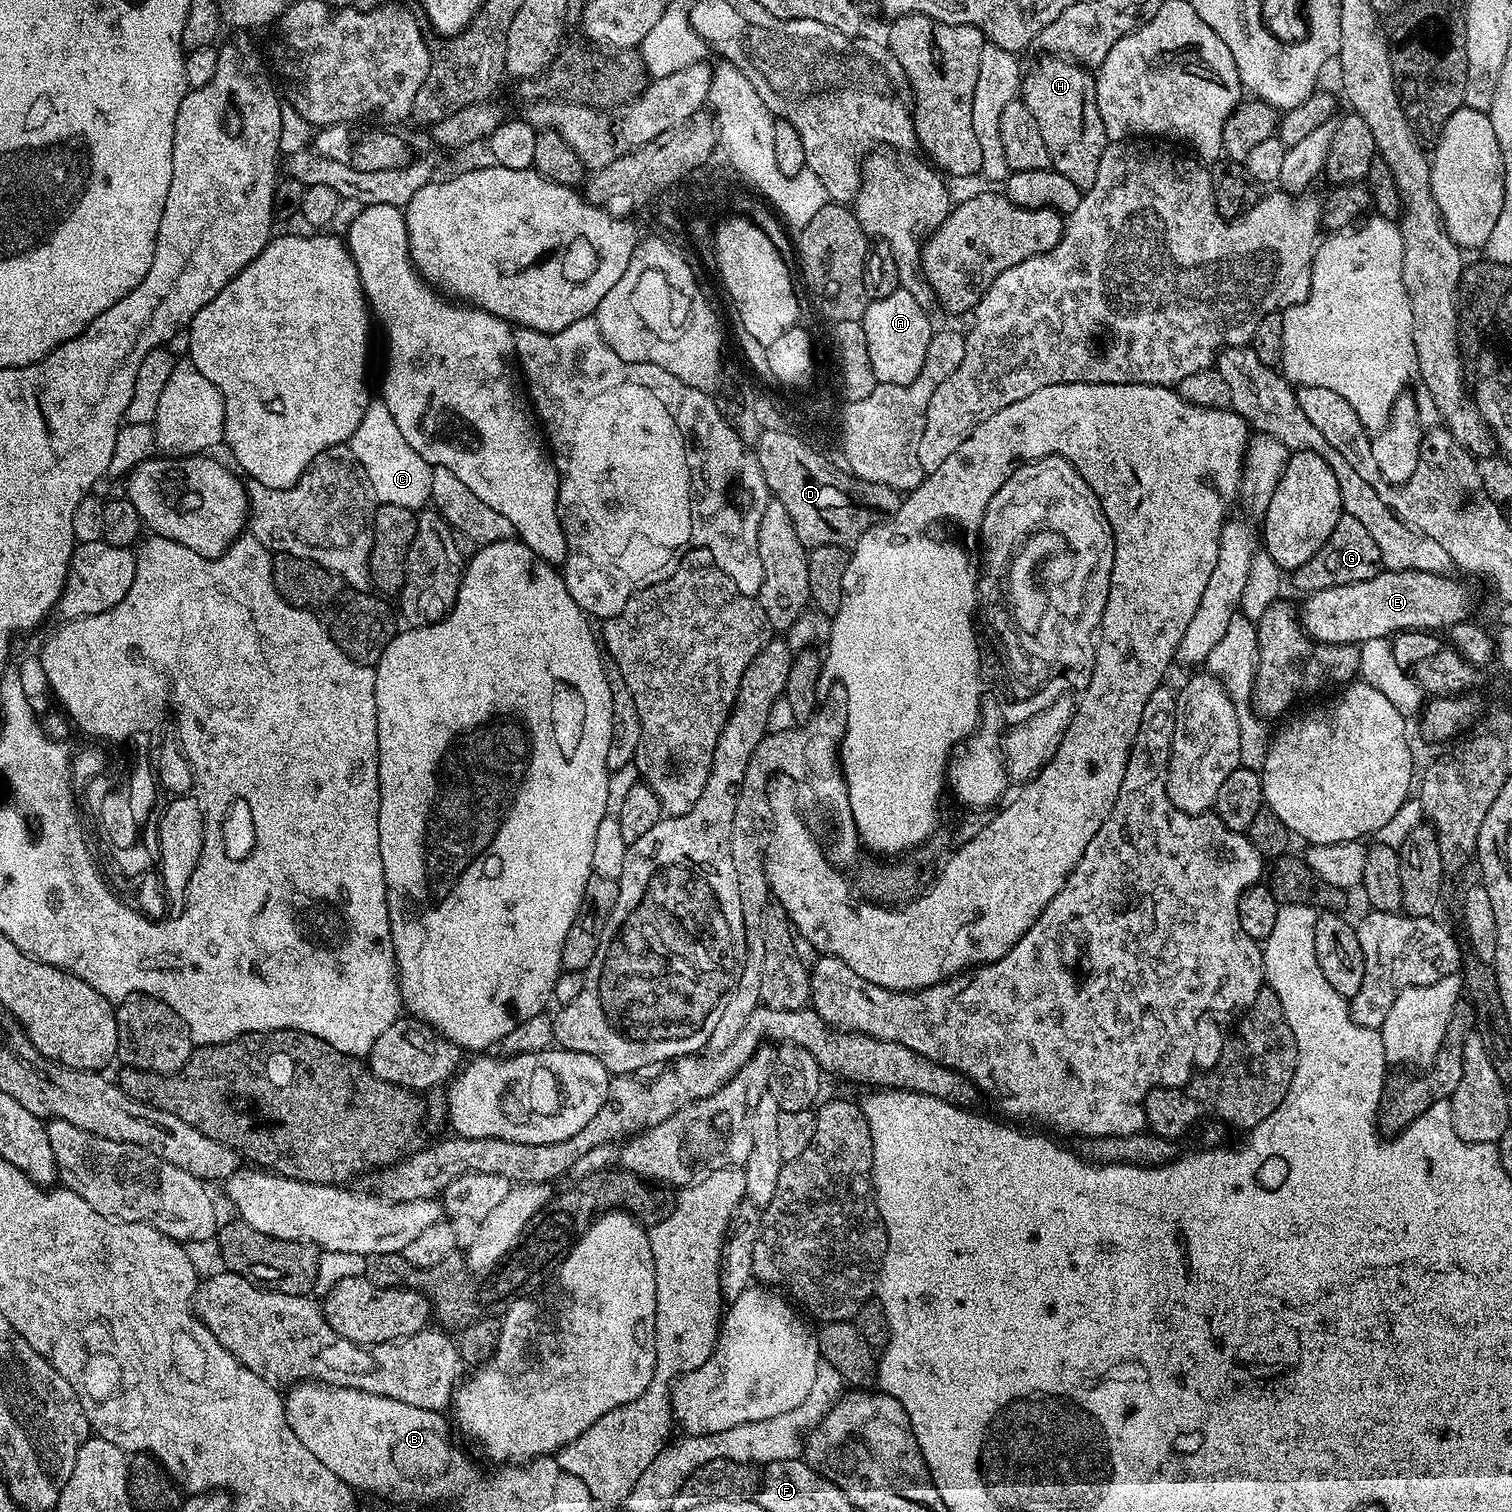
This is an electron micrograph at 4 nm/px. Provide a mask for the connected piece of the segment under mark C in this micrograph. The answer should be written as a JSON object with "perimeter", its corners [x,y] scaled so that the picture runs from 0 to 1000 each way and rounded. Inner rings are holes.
{"perimeter":[[[244,264],[242,274],[239,274],[239,279],[237,279],[237,284],[234,284],[231,295],[234,298],[234,303],[239,306],[239,311],[242,312],[242,316],[245,316],[245,321],[251,333],[278,337],[285,331],[286,308],[271,298],[263,282],[261,282],[261,276],[258,276],[258,271],[255,271],[253,264]]]}

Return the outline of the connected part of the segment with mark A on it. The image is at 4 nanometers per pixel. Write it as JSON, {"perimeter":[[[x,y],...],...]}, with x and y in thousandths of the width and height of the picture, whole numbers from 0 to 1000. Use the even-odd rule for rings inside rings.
{"perimeter":[[[597,192],[589,194],[589,197],[575,198],[570,214],[580,254],[601,254],[607,250],[618,219],[616,211],[614,206],[607,202],[604,196]]]}

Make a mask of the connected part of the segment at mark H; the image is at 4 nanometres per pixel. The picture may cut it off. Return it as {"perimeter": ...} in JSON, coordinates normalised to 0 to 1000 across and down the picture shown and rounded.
{"perimeter":[[[695,36],[687,38],[676,53],[677,69],[684,75],[684,81],[687,81],[694,110],[708,118],[710,123],[719,126],[724,123],[724,118],[726,118],[726,107],[734,94],[729,83],[729,75],[726,75],[725,51],[708,38]]]}

